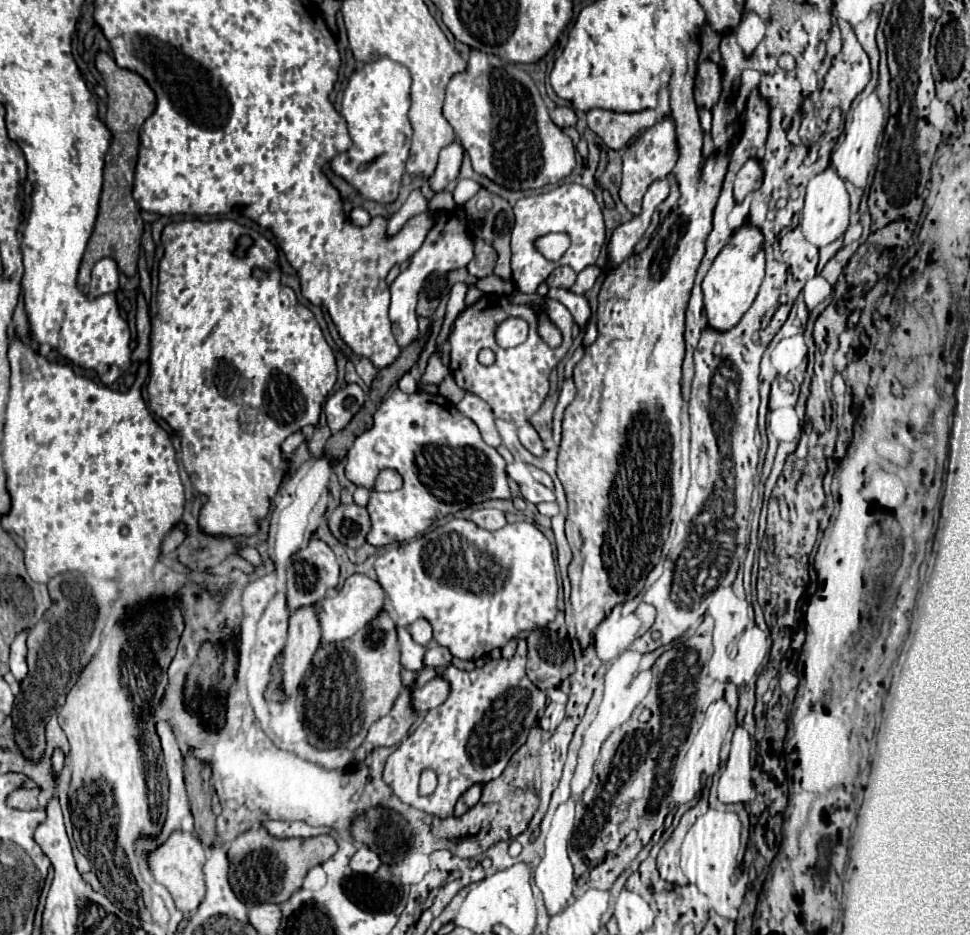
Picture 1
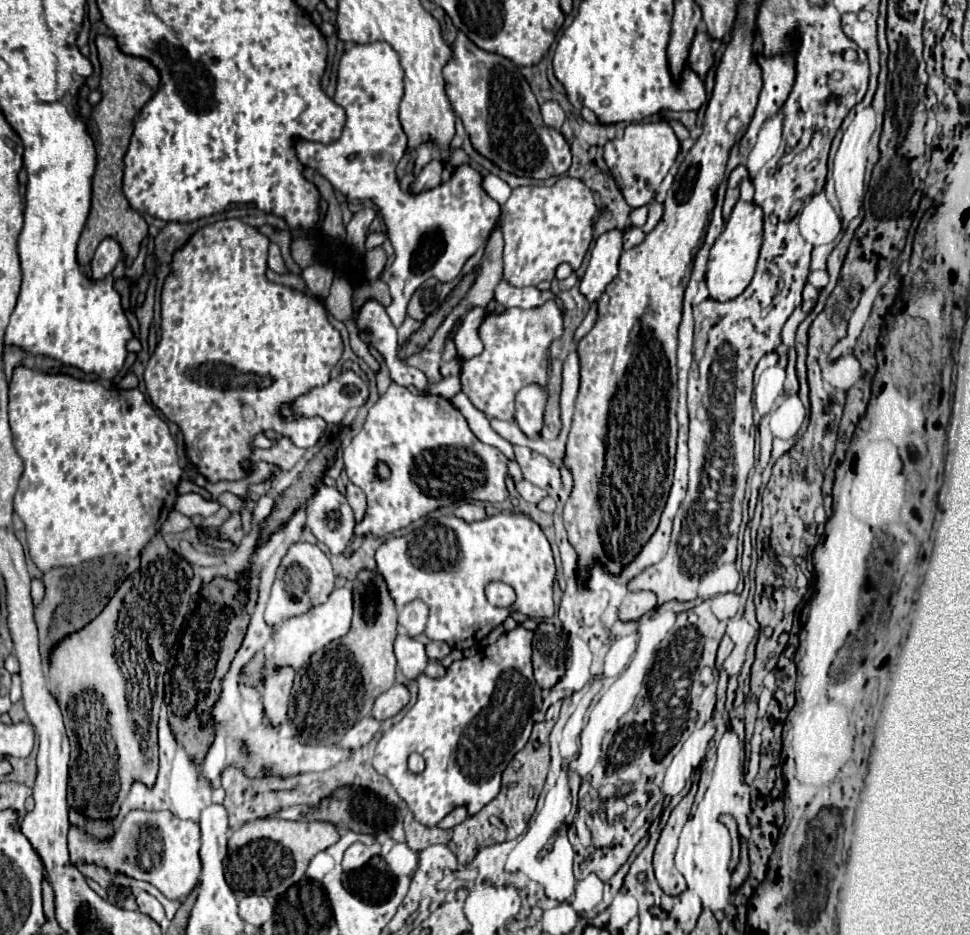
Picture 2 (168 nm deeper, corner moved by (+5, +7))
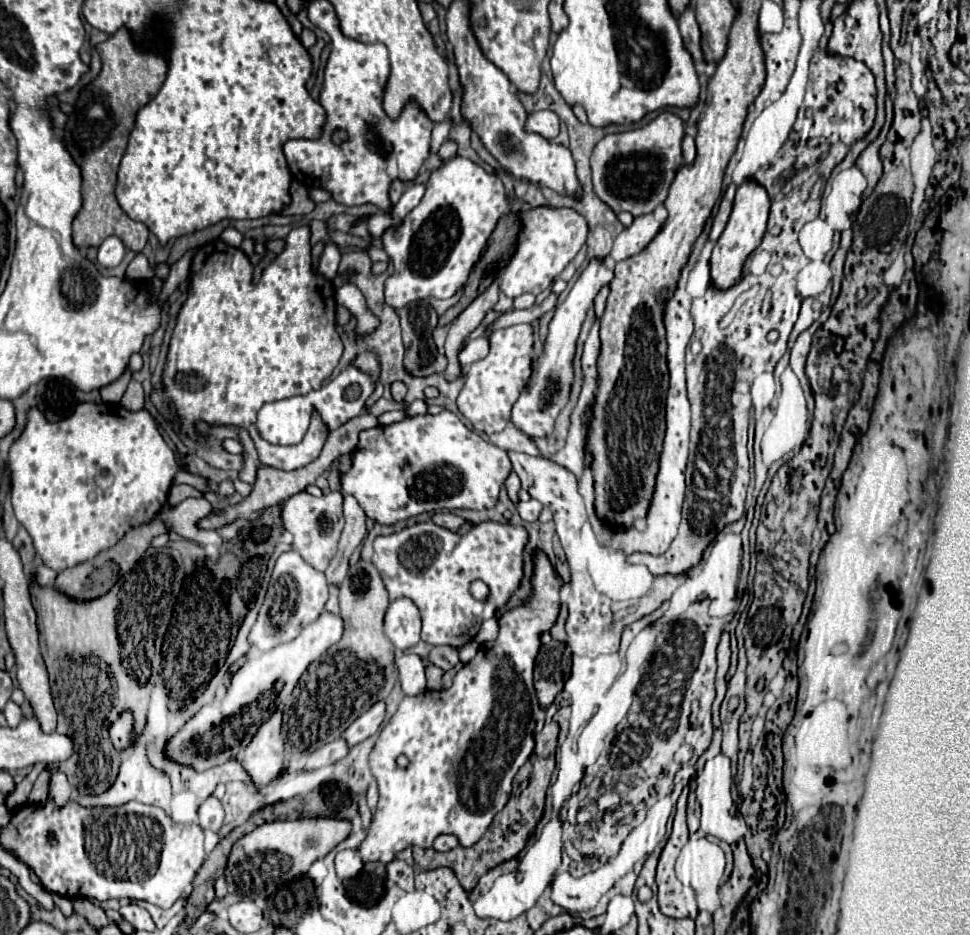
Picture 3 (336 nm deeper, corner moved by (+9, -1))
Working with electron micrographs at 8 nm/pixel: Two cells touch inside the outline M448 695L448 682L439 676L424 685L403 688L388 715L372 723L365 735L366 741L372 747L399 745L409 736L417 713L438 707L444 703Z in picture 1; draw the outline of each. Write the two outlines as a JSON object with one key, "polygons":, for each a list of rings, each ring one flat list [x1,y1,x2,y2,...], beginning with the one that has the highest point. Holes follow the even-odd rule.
{"polygons":[[[437,676,428,683,421,686,414,686,409,694,410,709,414,712,429,711,444,703,449,695,449,685,445,679]],[[414,686,403,688,388,715,372,723,365,735,366,741,372,747,399,745,406,736,409,736,410,727,417,717,417,712,411,710,409,704,409,694,413,688]]]}

